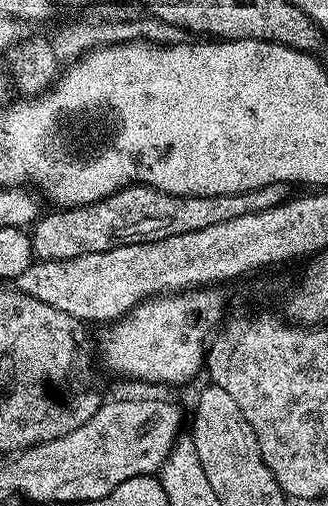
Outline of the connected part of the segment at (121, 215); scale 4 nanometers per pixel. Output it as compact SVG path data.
M271 183L246 193L198 197L197 195L171 195L165 191L156 191L152 187L139 185L123 187L121 191L115 191L113 195L107 195L105 199L87 203L84 207L52 209L49 215L48 212L41 214L30 231L32 253L37 260L62 261L70 257L82 257L86 253L102 253L106 249L114 249L131 243L162 241L166 237L174 237L178 233L190 233L194 229L206 229L206 225L218 225L218 221L234 221L234 217L242 217L246 213L265 211L276 207L285 202L284 191L286 191L285 184Z

